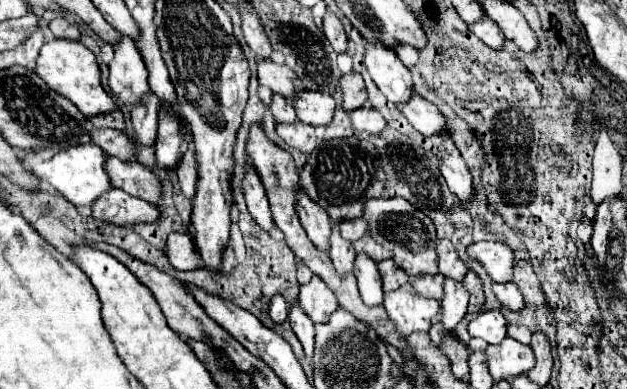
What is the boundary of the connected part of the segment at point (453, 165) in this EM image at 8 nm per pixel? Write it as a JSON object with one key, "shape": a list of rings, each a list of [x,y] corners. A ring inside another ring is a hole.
{"shape":[[[443,133],[443,137],[439,137],[439,149],[445,153],[439,159],[439,171],[445,177],[451,193],[455,193],[463,203],[471,201],[473,197],[473,177],[459,153],[459,149],[455,147],[455,143],[451,141],[451,137],[447,133]]]}

